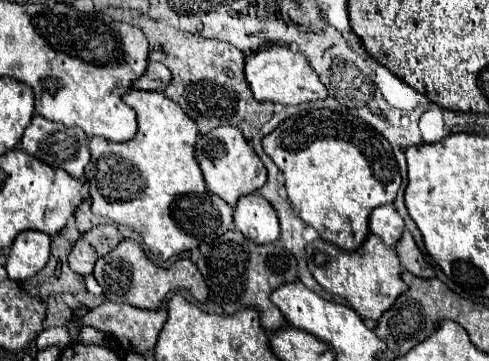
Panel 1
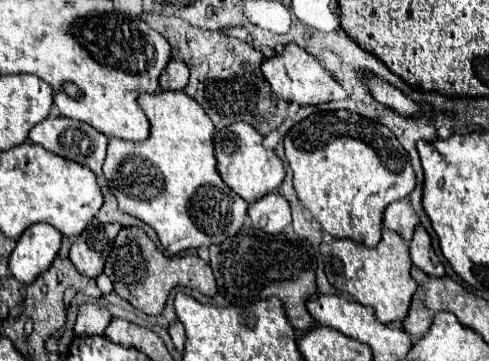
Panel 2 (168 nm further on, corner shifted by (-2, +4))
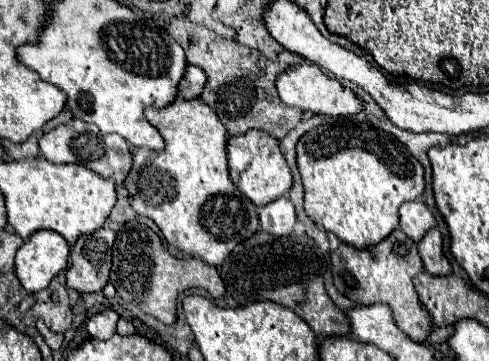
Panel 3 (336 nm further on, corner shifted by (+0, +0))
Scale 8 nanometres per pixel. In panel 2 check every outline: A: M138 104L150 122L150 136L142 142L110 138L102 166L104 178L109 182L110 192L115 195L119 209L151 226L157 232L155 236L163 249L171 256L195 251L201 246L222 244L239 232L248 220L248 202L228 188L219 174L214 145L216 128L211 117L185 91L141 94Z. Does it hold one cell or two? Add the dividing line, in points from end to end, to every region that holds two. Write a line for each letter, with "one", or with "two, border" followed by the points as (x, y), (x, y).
A: one

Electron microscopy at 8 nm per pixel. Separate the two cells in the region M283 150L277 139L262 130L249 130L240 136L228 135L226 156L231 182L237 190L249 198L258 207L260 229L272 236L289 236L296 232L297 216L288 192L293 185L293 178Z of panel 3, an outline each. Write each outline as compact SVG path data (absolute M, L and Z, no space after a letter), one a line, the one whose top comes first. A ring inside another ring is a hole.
M249 130L240 136L227 137L226 156L230 180L258 208L288 195L293 185L292 174L282 152L277 139L262 130Z
M288 195L280 196L277 200L258 208L260 229L272 236L289 236L296 232L297 216L293 203Z

